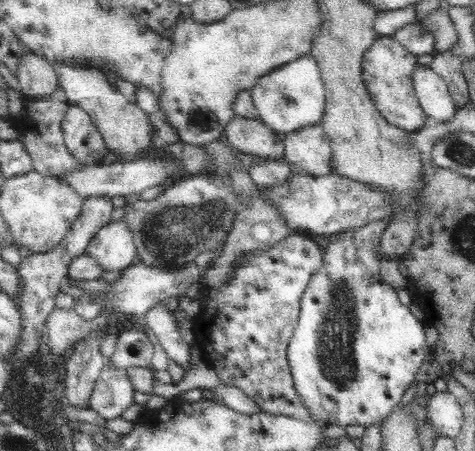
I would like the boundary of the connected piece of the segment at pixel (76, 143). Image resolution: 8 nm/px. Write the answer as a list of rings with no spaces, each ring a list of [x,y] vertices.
[[[70,106],[61,122],[63,130],[63,139],[69,153],[84,165],[95,165],[104,162],[104,156],[108,154],[109,150],[106,148],[103,136],[97,129],[91,116],[78,106]]]

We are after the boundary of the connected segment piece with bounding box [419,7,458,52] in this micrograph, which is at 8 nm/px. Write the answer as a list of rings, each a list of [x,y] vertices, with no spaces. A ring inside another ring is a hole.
[[[439,7],[431,10],[427,18],[419,21],[421,26],[432,32],[435,52],[444,52],[451,49],[458,39],[456,27],[452,25],[448,11]]]

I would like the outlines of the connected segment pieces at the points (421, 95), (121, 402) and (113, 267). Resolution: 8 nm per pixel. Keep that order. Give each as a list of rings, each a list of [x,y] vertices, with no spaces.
[[[417,64],[412,72],[412,82],[420,106],[428,117],[438,123],[449,122],[459,110],[450,96],[444,79],[430,66]]]
[[[107,364],[98,378],[89,398],[89,408],[96,410],[106,420],[120,417],[122,412],[135,403],[135,390],[126,368],[114,368]]]
[[[123,220],[109,222],[94,234],[85,253],[103,272],[120,272],[137,262],[133,240]]]

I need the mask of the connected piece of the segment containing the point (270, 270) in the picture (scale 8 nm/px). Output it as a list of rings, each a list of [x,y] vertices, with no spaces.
[[[294,232],[281,238],[270,248],[253,250],[251,254],[253,255],[245,261],[238,263],[238,257],[234,260],[235,265],[232,266],[229,279],[220,286],[203,287],[199,298],[203,300],[203,309],[196,318],[191,319],[194,343],[201,350],[206,364],[211,364],[216,370],[221,382],[243,390],[260,410],[273,415],[291,416],[302,422],[315,422],[326,428],[327,422],[316,419],[298,395],[287,357],[288,344],[298,322],[300,300],[311,276],[322,266],[322,250],[310,234]]]

